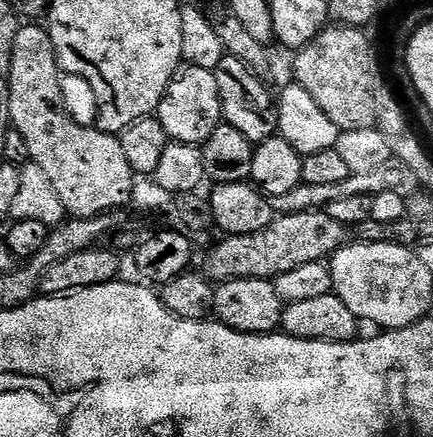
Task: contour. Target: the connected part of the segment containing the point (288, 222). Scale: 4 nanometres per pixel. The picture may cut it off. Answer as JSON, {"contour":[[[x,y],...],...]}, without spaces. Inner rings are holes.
{"contour":[[[325,209],[309,210],[299,214],[283,214],[275,217],[274,222],[264,232],[255,234],[232,234],[223,237],[206,254],[204,274],[211,282],[221,284],[237,278],[280,277],[292,268],[329,260],[337,250],[347,245],[348,228],[340,220],[332,220]]]}

